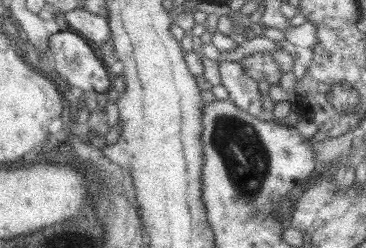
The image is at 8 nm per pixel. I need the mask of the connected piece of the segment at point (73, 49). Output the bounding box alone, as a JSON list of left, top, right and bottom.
[48,31,112,96]

